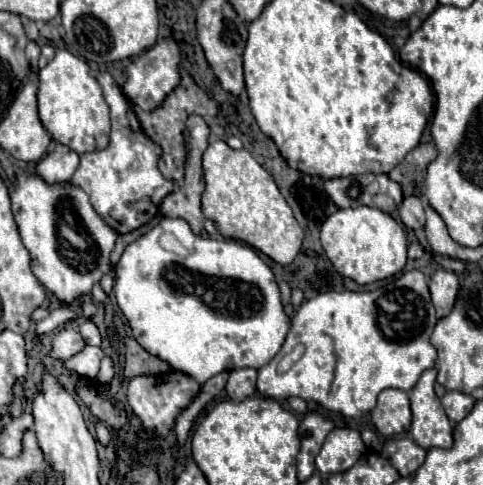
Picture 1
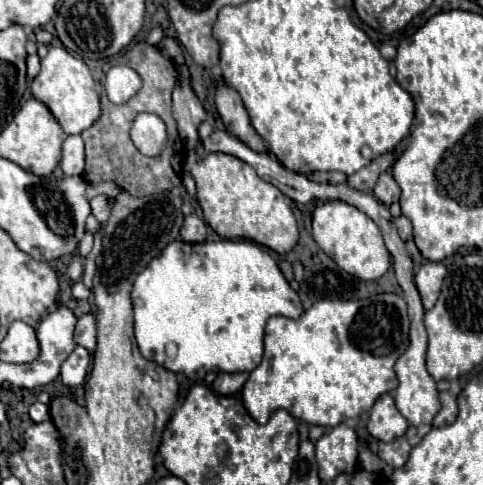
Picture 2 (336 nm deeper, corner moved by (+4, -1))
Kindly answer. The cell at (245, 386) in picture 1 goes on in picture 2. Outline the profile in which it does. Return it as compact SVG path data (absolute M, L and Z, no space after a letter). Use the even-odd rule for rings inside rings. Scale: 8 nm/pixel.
M221 373L213 381L213 391L219 395L237 395L243 389L247 377L247 373Z

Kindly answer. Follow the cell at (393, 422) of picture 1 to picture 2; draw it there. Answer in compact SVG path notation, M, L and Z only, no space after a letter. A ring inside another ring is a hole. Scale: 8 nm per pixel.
M381 395L375 401L375 405L371 407L369 421L367 421L367 431L379 441L393 441L393 439L405 435L407 427L409 427L409 423L397 411L393 397L391 395Z

